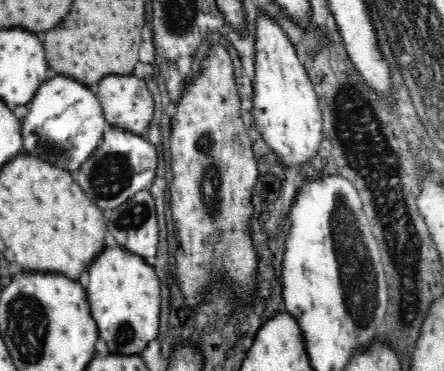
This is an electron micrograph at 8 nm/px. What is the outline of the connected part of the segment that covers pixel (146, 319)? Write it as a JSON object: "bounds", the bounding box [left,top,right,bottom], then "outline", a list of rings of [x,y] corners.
{"bounds":[85,244,160,355],"outline":[[[120,244],[116,247],[104,247],[104,251],[96,256],[90,269],[88,269],[89,283],[85,289],[87,301],[92,318],[100,329],[100,337],[108,343],[110,353],[122,353],[132,355],[140,353],[152,339],[158,335],[158,323],[160,323],[160,283],[150,264],[130,251],[122,248]]]}

